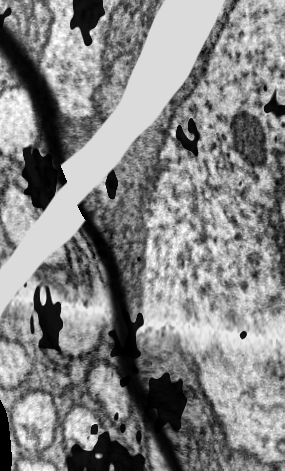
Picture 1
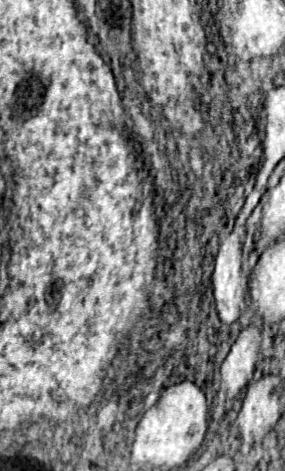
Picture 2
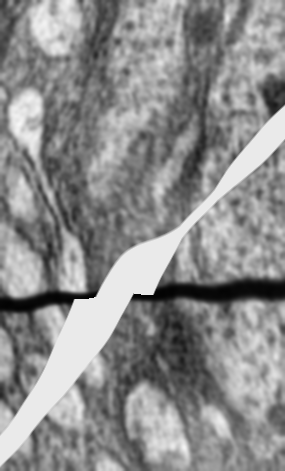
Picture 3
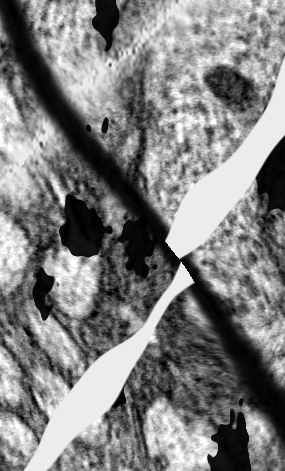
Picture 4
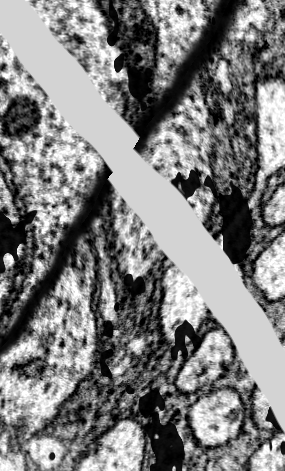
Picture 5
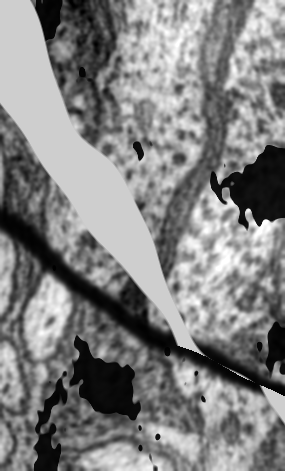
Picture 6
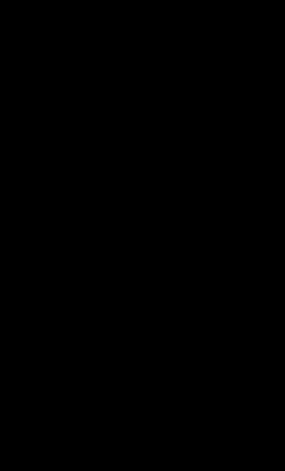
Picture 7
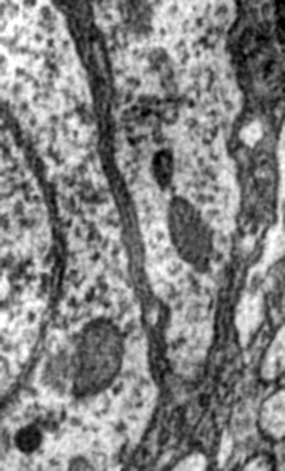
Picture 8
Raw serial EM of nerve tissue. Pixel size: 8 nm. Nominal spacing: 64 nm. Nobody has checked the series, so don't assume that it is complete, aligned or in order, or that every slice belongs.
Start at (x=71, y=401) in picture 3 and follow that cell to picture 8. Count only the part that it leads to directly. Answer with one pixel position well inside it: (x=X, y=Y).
(x=280, y=414)

